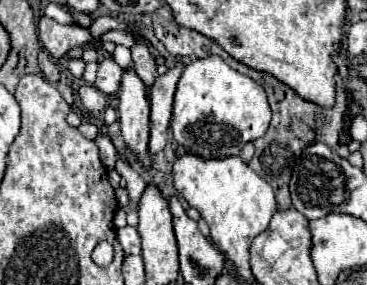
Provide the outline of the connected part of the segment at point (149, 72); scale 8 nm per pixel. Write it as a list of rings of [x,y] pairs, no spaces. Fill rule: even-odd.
[[[138,43],[136,47],[132,47],[132,61],[134,61],[136,75],[148,87],[148,97],[150,97],[150,87],[152,87],[152,83],[156,79],[156,63],[154,63],[154,57],[150,55],[150,51],[148,51],[148,47],[144,43]]]

